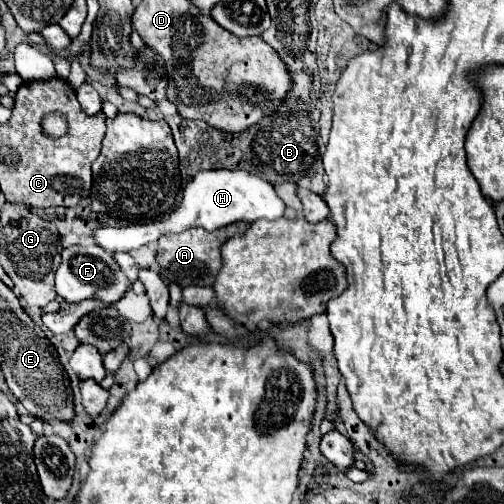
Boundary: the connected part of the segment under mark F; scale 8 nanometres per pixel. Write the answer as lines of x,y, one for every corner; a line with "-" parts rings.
87,245
87,247
67,247
63,249
63,259
61,265
55,271
55,289
57,295
63,297
69,303
79,303
83,299
91,299
97,297
101,299
105,305
111,305
115,301
119,301
125,293
127,293
127,279
121,273
119,265
113,259
113,253
101,249
99,245

